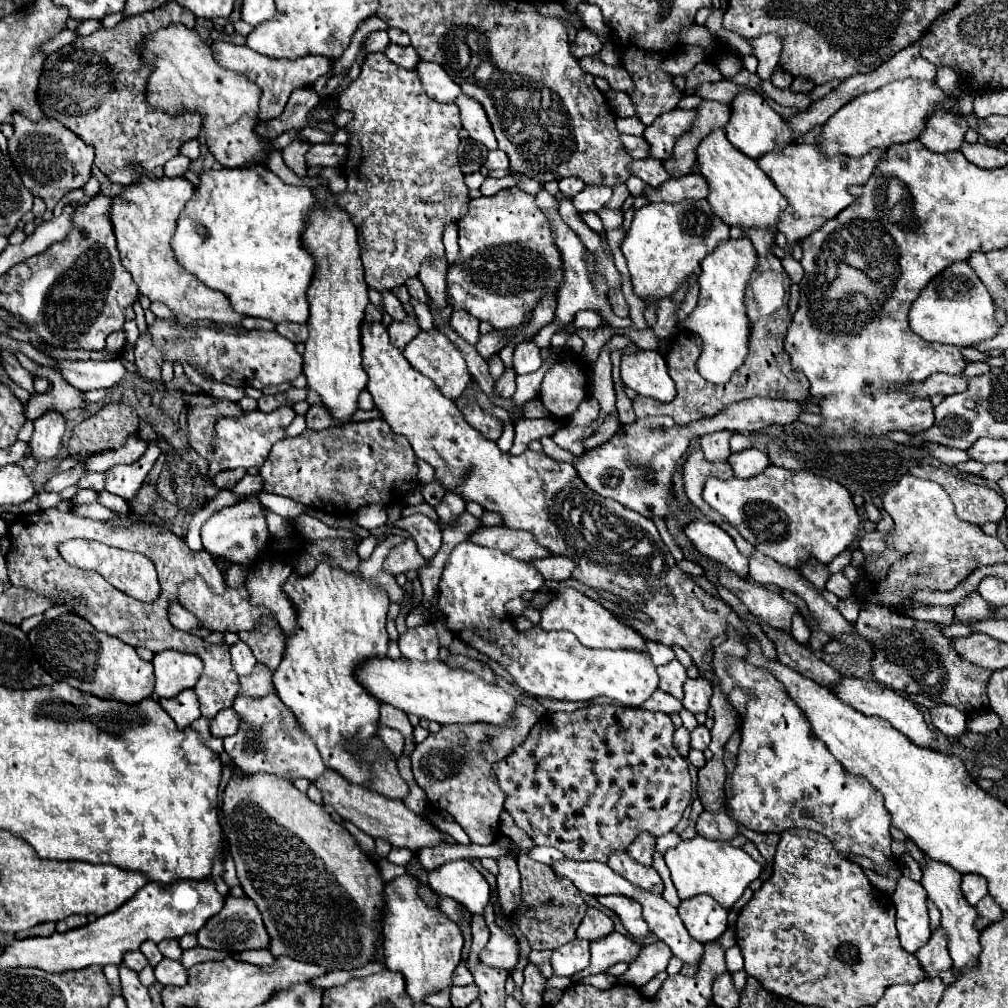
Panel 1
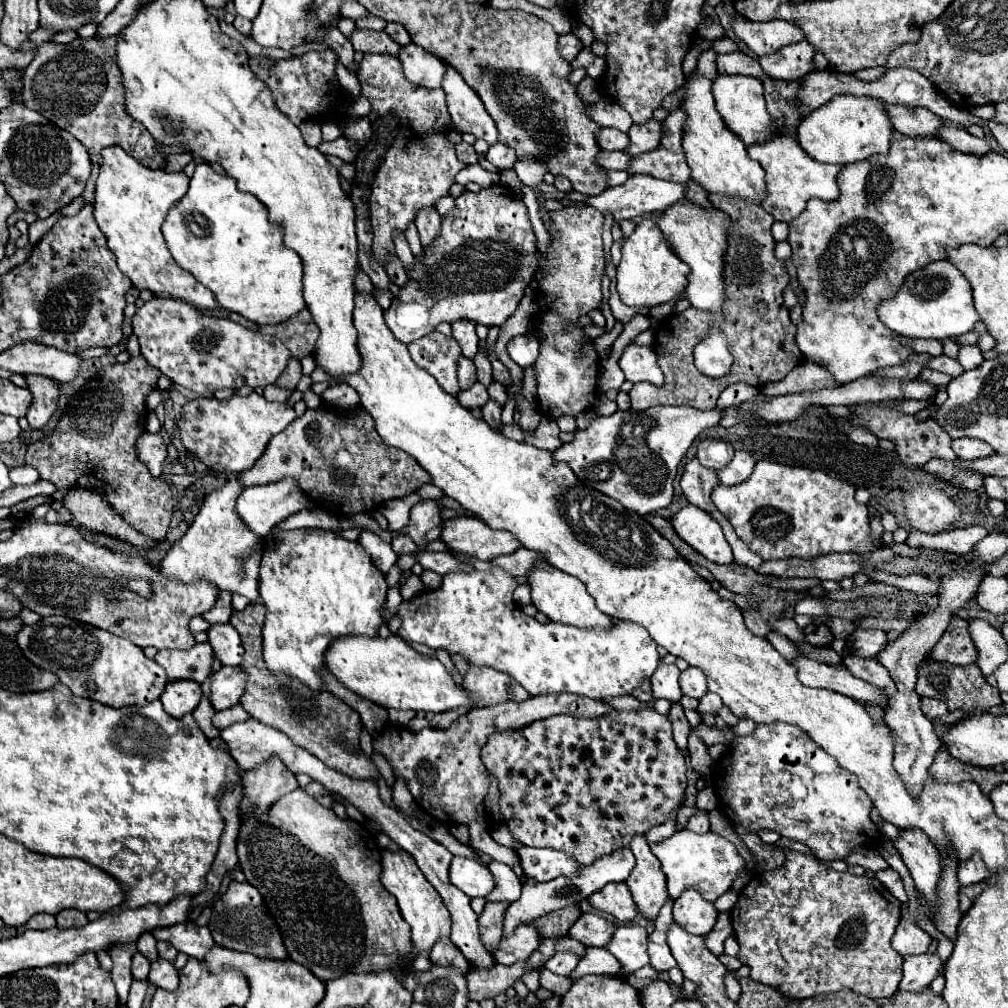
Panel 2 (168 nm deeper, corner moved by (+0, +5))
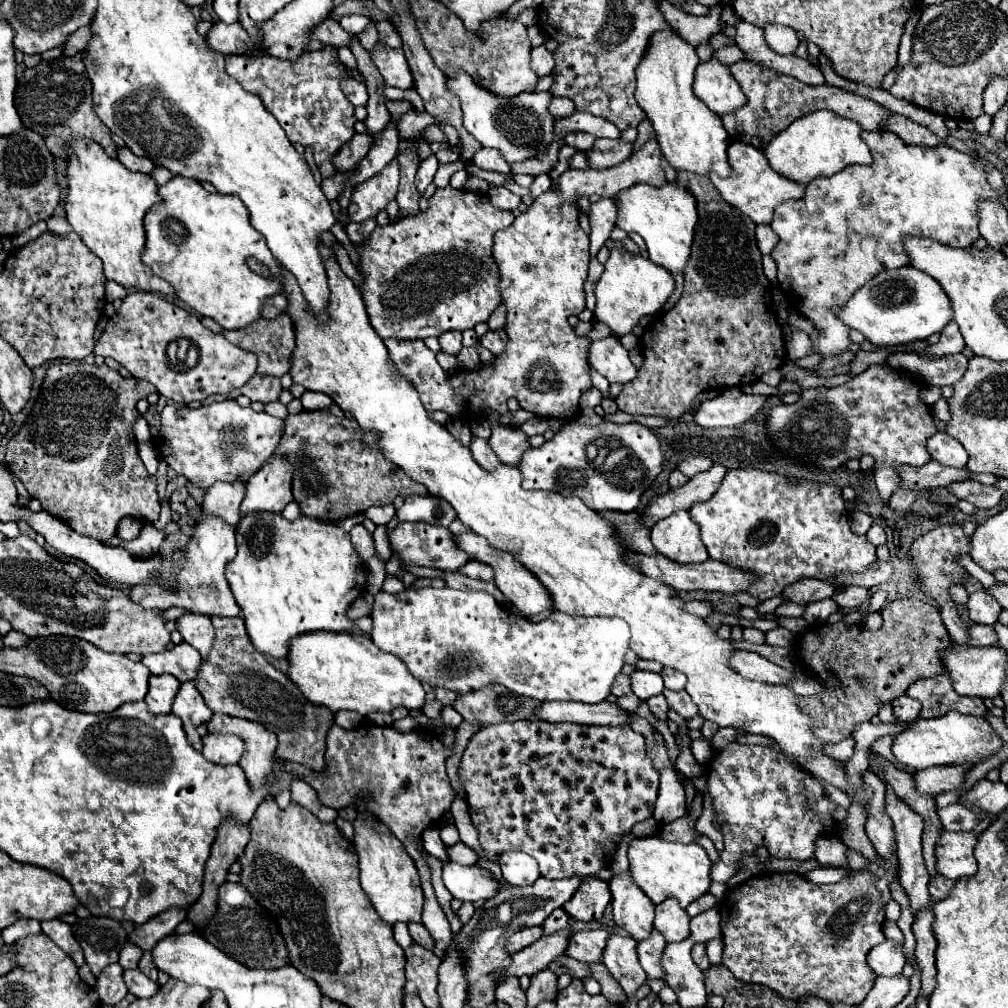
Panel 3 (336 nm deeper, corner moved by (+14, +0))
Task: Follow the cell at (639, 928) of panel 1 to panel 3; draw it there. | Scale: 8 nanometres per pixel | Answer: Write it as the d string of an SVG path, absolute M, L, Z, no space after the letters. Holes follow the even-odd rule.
M586 878L582 886L576 890L576 894L566 902L564 910L576 920L590 922L600 920L608 904L610 904L608 882L598 878Z

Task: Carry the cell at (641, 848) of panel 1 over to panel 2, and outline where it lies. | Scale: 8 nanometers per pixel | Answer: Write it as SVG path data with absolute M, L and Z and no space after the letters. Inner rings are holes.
M620 849L620 851L614 851L606 857L600 857L598 861L594 861L592 865L584 865L582 873L578 873L578 877L556 877L554 881L548 881L548 883L524 883L522 885L522 895L520 899L512 901L506 909L506 917L504 917L504 935L510 935L518 925L524 925L524 923L530 923L542 915L548 915L556 909L564 909L568 905L576 905L580 903L582 899L586 899L588 895L592 895L594 891L602 889L606 883L614 881L626 881L626 877L630 875L630 871L634 869L634 855L630 849Z

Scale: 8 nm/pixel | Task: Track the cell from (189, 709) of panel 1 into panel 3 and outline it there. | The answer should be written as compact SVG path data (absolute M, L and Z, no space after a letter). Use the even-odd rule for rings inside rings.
M170 674L152 676L148 694L144 698L144 702L148 704L148 712L156 714L156 716L158 714L170 714L172 702L174 702L178 690L180 690L180 682L176 678L172 678Z

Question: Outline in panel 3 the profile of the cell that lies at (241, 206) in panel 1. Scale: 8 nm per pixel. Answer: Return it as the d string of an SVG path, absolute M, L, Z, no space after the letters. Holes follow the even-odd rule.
M174 176L158 192L162 204L154 204L144 216L144 264L176 286L178 298L192 310L214 318L226 330L246 328L260 320L266 300L282 292L282 266L268 250L264 236L250 226L244 202L238 196L212 194L198 180L186 176ZM248 258L266 266L272 278L250 270Z

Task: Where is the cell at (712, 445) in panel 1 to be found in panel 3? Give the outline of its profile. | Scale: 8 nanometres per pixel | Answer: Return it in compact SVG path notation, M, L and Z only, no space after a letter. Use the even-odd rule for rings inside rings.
M698 454L698 456L690 456L690 458L682 460L678 464L678 470L684 472L688 478L692 478L692 476L696 476L700 472L706 472L710 466L712 466L712 460L706 458L706 456L702 456L702 454Z

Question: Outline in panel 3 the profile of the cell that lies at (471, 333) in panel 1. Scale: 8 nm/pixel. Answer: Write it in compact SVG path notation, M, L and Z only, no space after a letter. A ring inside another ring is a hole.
M452 330L452 332L444 332L438 340L440 340L440 348L442 348L442 352L446 352L446 354L456 356L456 354L460 352L460 348L462 348L462 334L456 332L456 330Z

